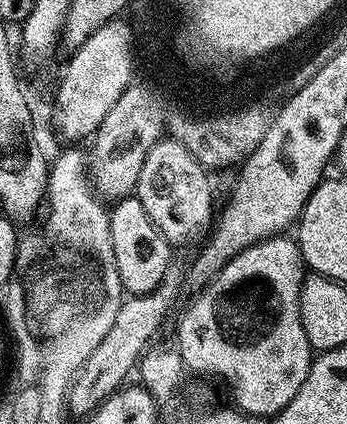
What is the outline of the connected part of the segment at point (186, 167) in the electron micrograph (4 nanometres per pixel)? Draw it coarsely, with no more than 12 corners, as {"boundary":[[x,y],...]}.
{"boundary":[[164,137],[133,195],[168,243],[191,243],[216,214],[192,148]]}

